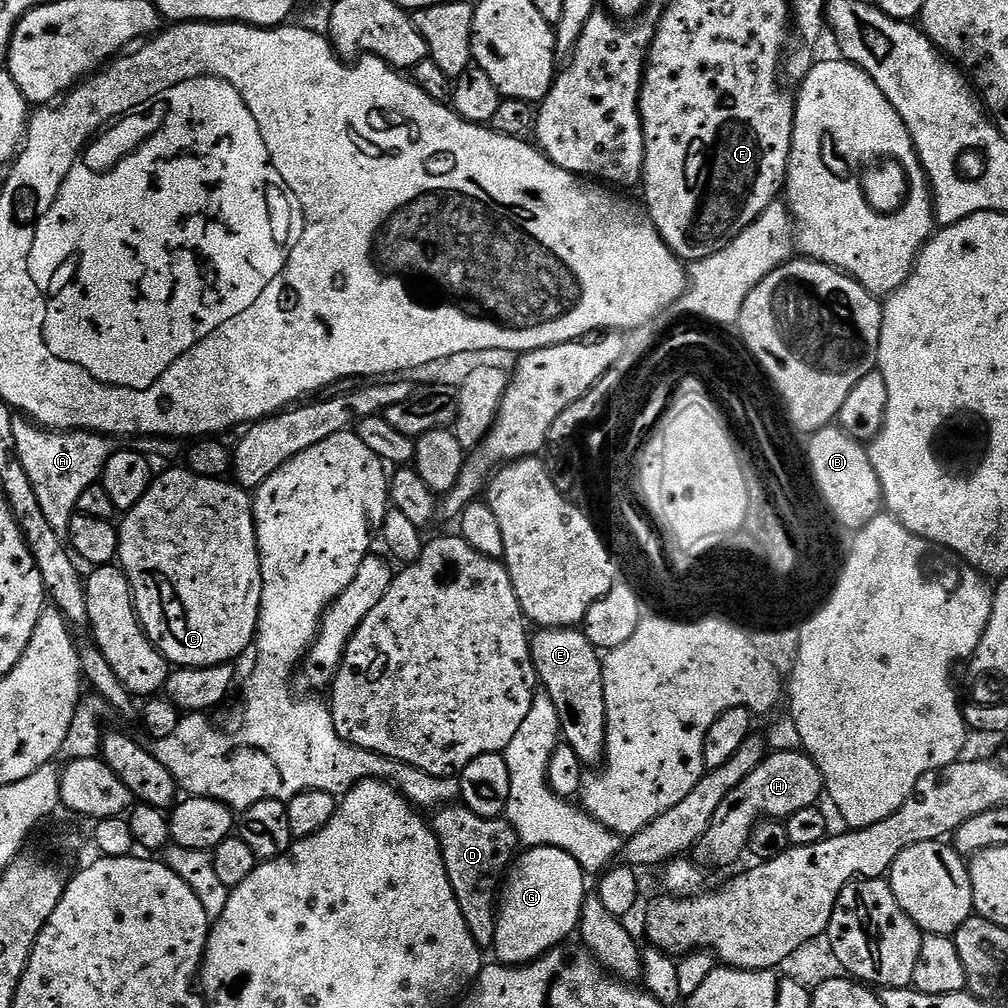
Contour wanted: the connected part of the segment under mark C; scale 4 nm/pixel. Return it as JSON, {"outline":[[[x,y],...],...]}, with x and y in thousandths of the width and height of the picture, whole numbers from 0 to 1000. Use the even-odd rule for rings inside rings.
{"outline":[[[179,462],[160,472],[158,469],[145,490],[122,512],[123,517],[117,520],[117,560],[127,575],[143,630],[168,660],[207,663],[213,659],[230,659],[245,643],[247,646],[254,633],[260,589],[250,492],[233,478],[200,474]]]}

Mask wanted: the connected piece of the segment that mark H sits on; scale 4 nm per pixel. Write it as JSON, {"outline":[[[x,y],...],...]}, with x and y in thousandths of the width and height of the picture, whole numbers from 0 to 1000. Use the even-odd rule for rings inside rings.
{"outline":[[[797,745],[766,746],[759,749],[758,755],[750,761],[748,768],[744,768],[744,772],[736,772],[736,776],[732,776],[732,780],[728,780],[728,784],[724,784],[724,788],[716,792],[716,800],[708,804],[708,812],[700,827],[696,827],[696,831],[690,836],[689,852],[695,858],[703,857],[706,861],[718,861],[721,857],[728,856],[734,848],[739,848],[744,823],[752,814],[781,814],[792,804],[807,801],[816,786],[815,768]]]}

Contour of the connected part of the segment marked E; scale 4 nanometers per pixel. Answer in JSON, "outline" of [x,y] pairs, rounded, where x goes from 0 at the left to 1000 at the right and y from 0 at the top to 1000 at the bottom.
{"outline":[[[570,622],[535,624],[527,632],[526,638],[533,676],[546,696],[550,696],[550,704],[554,704],[559,737],[573,748],[580,760],[598,759],[603,713],[596,648],[579,632],[578,626]]]}

